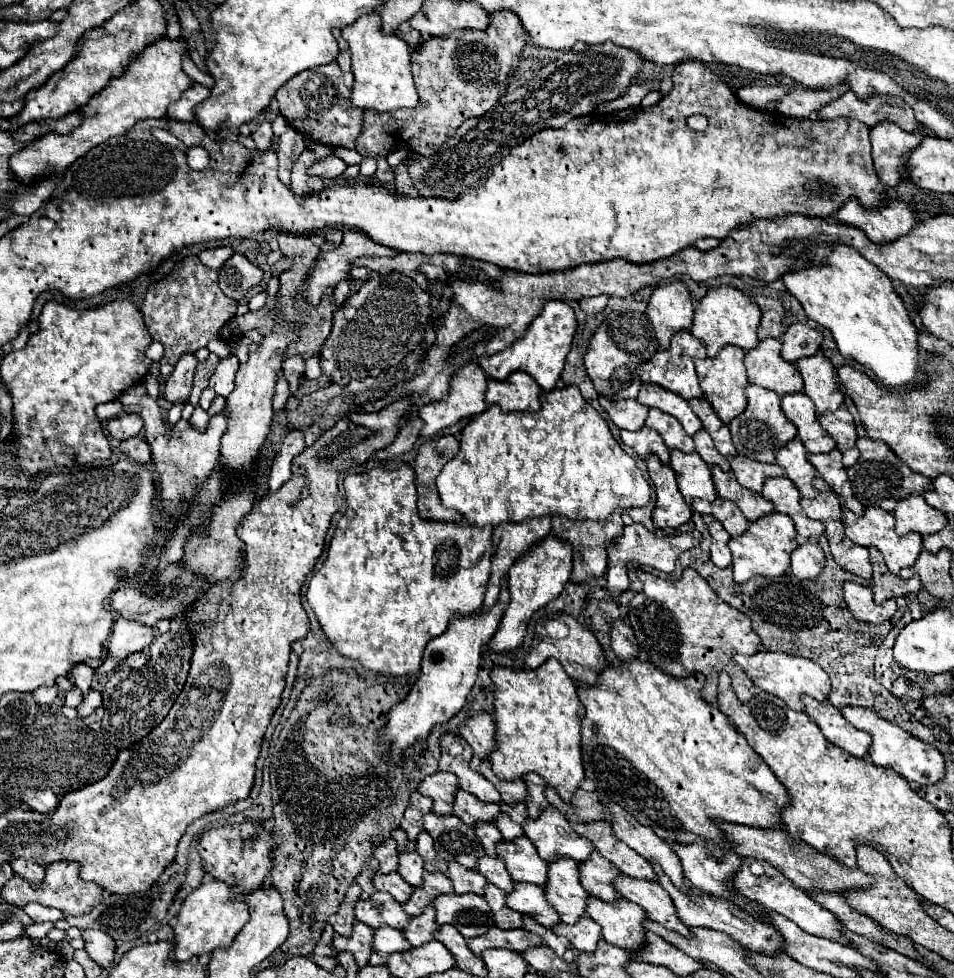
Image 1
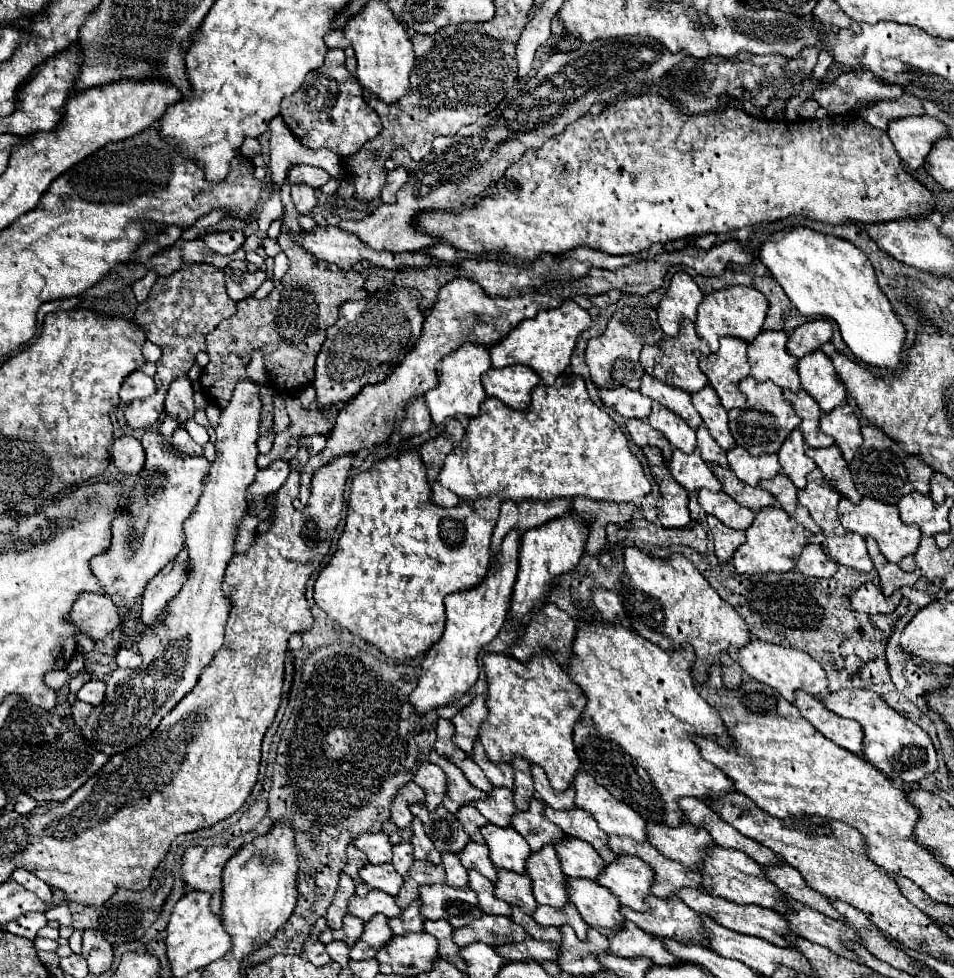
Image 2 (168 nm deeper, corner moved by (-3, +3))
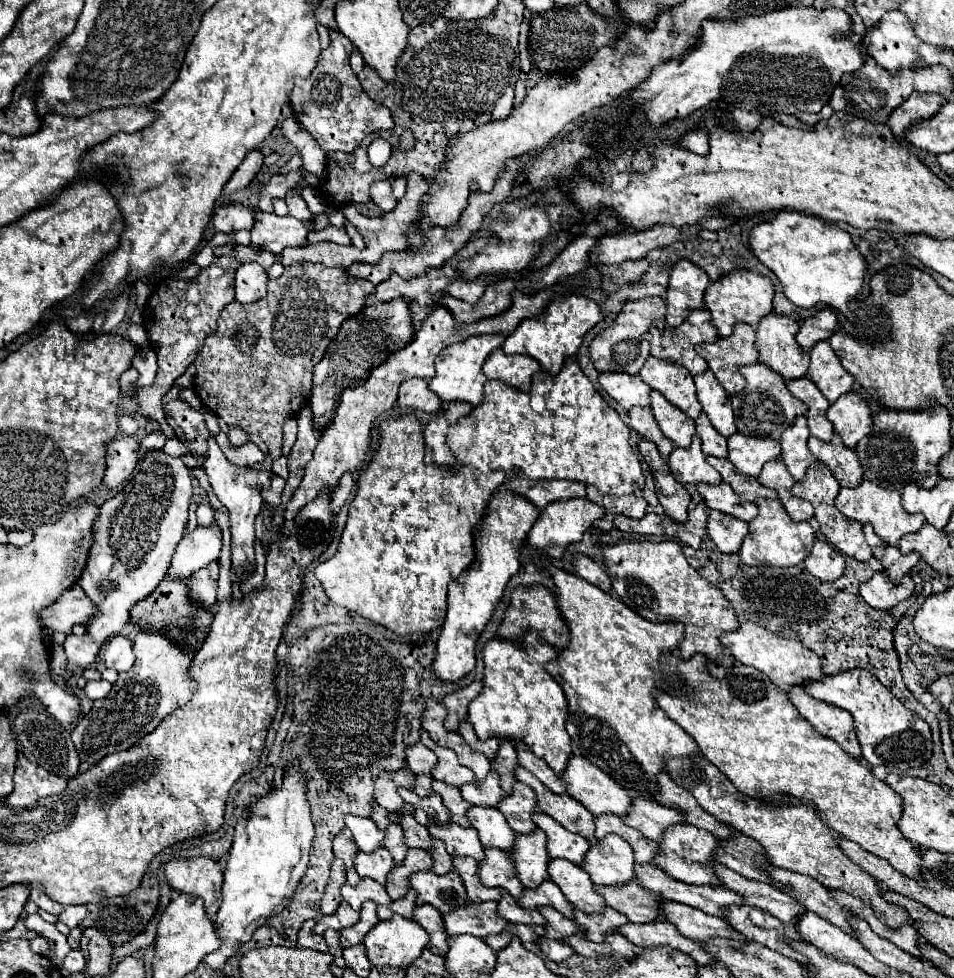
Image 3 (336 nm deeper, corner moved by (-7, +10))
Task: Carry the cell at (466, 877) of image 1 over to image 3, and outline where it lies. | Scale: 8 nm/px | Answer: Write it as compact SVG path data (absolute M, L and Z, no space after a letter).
M433 838L433 846L427 850L433 858L433 866L431 866L431 872L435 874L447 874L447 872L453 872L453 864L451 864L451 856L447 854L445 850L445 844L437 838Z

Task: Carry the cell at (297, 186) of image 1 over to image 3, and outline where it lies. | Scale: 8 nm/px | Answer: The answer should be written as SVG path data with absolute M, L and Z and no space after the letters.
M291 190L291 192L285 196L285 202L287 202L287 206L289 206L289 216L293 216L293 218L305 222L305 224L311 222L313 214L309 212L309 208L307 208L305 200L301 198L299 190Z

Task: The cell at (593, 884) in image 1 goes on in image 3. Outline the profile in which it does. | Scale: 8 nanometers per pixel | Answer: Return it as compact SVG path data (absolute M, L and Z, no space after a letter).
M541 812L533 814L533 822L547 834L547 852L551 858L563 858L577 866L583 862L591 844L581 834L561 828L557 822L553 822L553 818Z

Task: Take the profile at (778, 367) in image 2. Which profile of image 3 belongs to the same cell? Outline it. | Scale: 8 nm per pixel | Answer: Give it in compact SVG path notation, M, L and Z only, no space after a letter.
M775 312L763 316L757 324L755 346L759 350L759 360L779 372L785 380L805 376L809 368L809 352L795 340L797 330L797 320Z

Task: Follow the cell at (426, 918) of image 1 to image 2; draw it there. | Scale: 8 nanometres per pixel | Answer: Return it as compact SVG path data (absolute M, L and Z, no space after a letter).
M415 899L403 913L401 917L395 917L389 921L389 927L395 935L407 935L407 933L425 933L423 929L425 917L421 915L421 901Z

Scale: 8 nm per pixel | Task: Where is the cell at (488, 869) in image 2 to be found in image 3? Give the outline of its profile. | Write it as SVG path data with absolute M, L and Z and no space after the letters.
M433 824L427 826L429 834L433 838L439 838L445 842L445 848L451 856L471 856L475 860L481 860L483 846L477 838L477 832L473 828L463 828L459 824Z

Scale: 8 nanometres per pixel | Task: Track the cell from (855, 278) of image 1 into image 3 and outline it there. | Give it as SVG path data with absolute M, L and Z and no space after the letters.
M781 210L781 212L777 212L775 218L771 218L767 222L759 222L749 232L749 248L757 256L757 260L779 278L785 296L795 306L813 308L817 302L823 302L831 308L837 308L839 312L843 312L847 318L853 320L853 312L849 310L849 302L861 292L867 264L865 264L863 256L859 254L859 250L853 246L851 236L845 230L841 230L837 226L829 226L815 216L807 216L807 214L793 212L793 210Z

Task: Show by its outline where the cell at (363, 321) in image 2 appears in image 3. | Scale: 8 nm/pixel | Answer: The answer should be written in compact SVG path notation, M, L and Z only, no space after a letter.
M397 298L397 302L385 302L381 306L371 306L369 310L363 310L361 318L351 316L341 326L337 338L329 344L329 350L325 358L315 364L313 370L313 388L309 406L313 412L313 426L325 428L333 416L335 408L339 404L339 396L345 388L361 386L367 380L367 374L377 368L389 354L395 354L405 344L409 344L413 338L413 324L411 324L411 312L409 304L403 298Z

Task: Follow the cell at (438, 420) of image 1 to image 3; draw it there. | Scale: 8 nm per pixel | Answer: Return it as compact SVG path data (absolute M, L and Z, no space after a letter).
M485 334L485 336L473 336L467 338L465 342L447 346L445 350L441 350L441 354L435 358L435 368L437 374L435 378L429 382L431 390L443 400L443 402L453 402L453 400L461 400L461 402L469 402L471 406L479 406L483 402L483 384L485 384L485 374L481 370L483 362L487 360L487 356L499 348L503 344L507 336L505 334Z

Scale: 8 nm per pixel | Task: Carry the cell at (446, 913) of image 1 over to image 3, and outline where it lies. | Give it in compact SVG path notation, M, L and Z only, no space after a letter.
M415 872L409 878L411 888L417 892L415 904L431 904L439 912L449 912L453 906L465 904L465 886L461 886L461 878L457 872L433 874L433 872Z

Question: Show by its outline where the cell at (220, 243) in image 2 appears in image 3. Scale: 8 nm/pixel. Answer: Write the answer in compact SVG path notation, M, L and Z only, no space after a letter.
M223 204L215 210L213 226L217 232L237 232L237 230L251 230L253 214L243 204Z

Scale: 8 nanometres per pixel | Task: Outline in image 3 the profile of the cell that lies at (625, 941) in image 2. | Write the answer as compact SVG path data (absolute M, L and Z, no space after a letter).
M609 906L601 914L587 914L583 910L573 908L573 922L579 924L583 936L593 942L603 942L605 934L615 932L619 926L627 924L625 916L617 914L615 910L609 910Z

